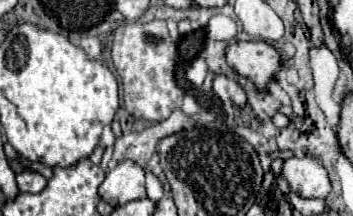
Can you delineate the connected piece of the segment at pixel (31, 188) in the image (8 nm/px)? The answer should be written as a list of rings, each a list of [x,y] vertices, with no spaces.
[[[22,170],[20,174],[16,174],[16,182],[18,182],[18,190],[20,192],[42,192],[46,186],[46,178],[40,172],[32,172],[32,170]]]

